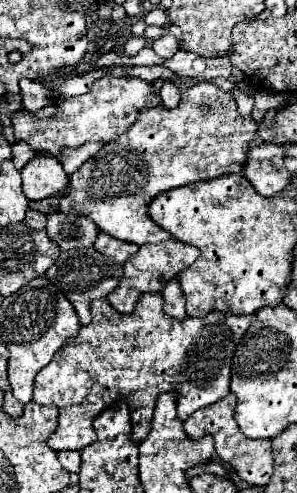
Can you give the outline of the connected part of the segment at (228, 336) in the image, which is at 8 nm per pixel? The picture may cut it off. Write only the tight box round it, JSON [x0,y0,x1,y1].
[33,293,253,451]

